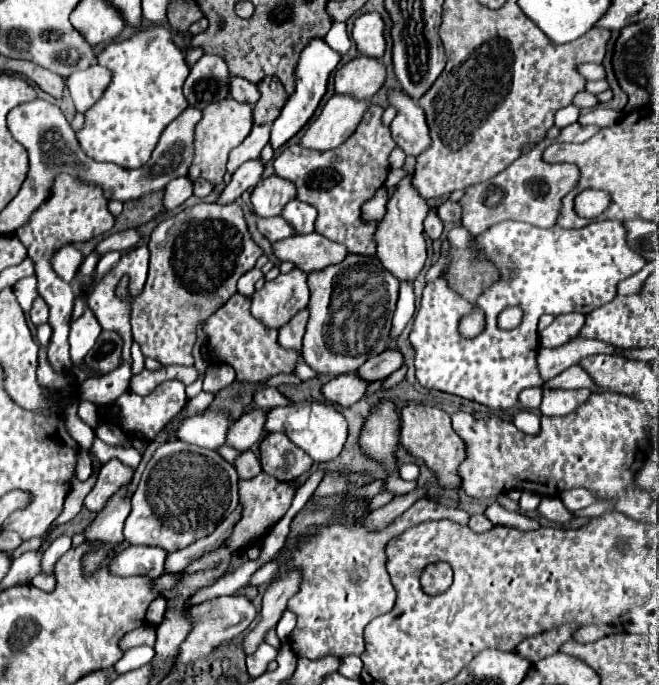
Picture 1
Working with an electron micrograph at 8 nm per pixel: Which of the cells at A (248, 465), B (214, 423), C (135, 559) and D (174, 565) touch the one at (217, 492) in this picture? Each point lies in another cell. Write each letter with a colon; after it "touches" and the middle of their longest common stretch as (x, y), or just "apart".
A: touches (235, 471)
B: touches (196, 445)
C: touches (152, 546)
D: touches (206, 535)

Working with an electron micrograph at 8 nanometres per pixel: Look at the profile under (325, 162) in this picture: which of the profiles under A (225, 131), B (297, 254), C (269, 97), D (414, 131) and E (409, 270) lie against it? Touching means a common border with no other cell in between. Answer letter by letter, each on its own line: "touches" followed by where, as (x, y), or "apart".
A: apart
B: touches (332, 241)
C: apart
D: touches (391, 136)
E: touches (376, 239)

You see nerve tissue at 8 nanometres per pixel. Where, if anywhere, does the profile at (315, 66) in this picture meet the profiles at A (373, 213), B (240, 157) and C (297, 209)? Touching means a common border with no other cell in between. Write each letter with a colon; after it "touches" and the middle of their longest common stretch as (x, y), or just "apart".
A: apart
B: touches (270, 133)
C: apart

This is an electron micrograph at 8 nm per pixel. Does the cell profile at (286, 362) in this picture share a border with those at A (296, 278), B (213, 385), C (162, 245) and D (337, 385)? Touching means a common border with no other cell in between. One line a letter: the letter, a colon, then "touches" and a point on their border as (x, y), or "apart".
A: touches (259, 319)
B: touches (227, 365)
C: touches (219, 308)
D: apart

